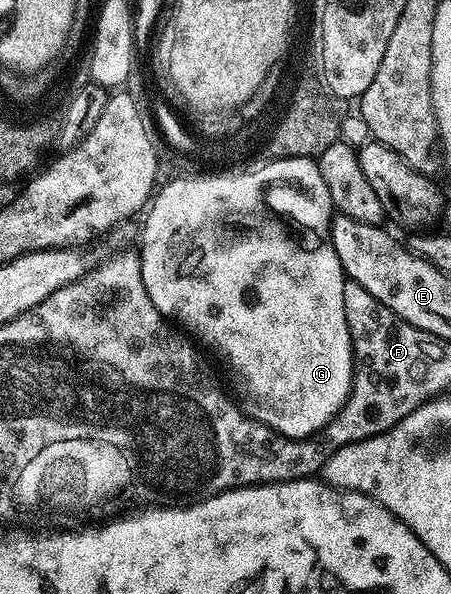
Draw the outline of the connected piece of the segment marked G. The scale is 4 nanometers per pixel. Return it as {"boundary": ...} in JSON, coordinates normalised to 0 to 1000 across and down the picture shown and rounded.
{"boundary":[[[652,264],[605,273],[601,279],[588,281],[588,286],[550,293],[537,301],[463,301],[432,308],[386,308],[386,313],[355,318],[350,323],[359,332],[341,348],[322,392],[310,397],[319,487],[328,487],[328,500],[337,500],[337,513],[346,513],[346,520],[379,539],[397,537],[404,542],[399,551],[406,559],[432,557],[439,562],[441,579],[459,577],[461,582],[477,584],[519,616],[521,628],[548,645],[548,662],[563,670],[559,699],[565,707],[634,739],[659,742],[703,734],[707,731],[703,726],[712,719],[716,724],[758,690],[789,638],[785,589],[776,579],[772,540],[763,534],[763,480],[772,471],[754,446],[754,433],[745,433],[745,419],[727,401],[741,340],[727,325],[727,311],[718,311],[710,298],[703,273],[694,268]]]}

